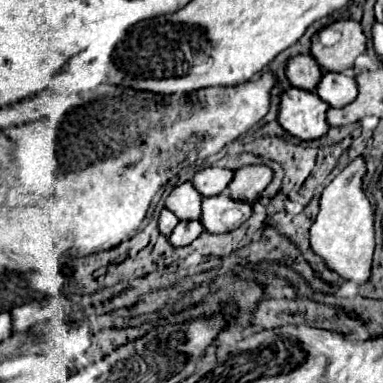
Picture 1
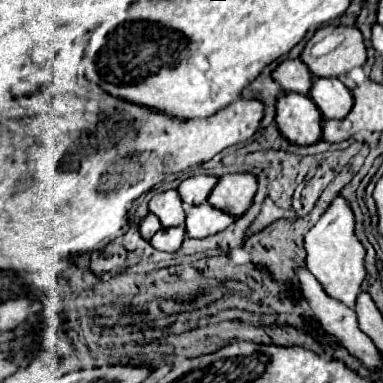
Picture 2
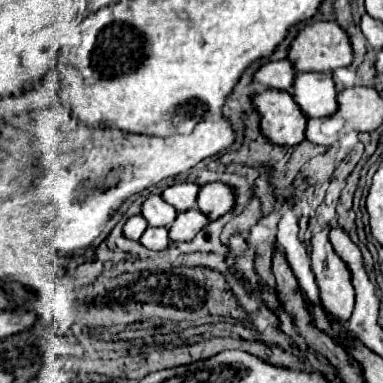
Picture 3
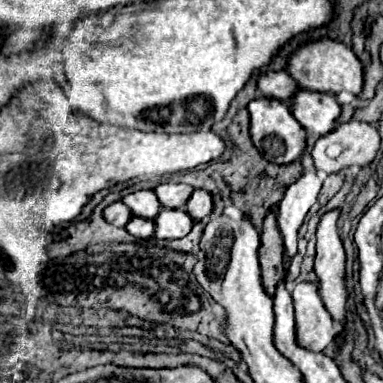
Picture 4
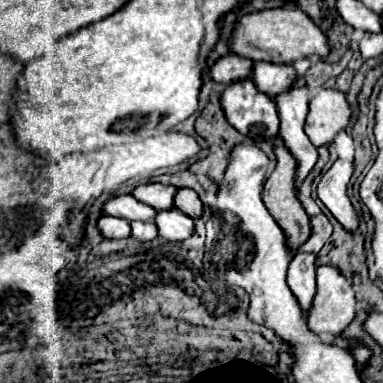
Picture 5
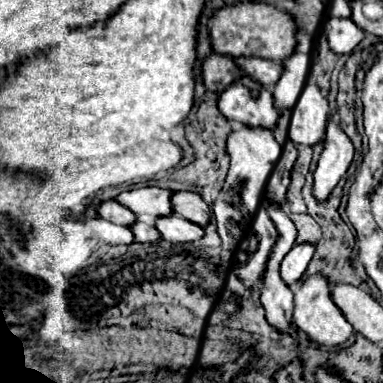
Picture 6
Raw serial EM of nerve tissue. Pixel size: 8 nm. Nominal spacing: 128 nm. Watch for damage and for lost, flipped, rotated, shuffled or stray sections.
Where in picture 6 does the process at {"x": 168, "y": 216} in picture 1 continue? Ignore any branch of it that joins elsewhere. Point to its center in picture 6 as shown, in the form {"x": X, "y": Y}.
{"x": 106, "y": 232}

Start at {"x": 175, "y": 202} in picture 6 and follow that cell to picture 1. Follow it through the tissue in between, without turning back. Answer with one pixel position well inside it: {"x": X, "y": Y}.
{"x": 250, "y": 182}

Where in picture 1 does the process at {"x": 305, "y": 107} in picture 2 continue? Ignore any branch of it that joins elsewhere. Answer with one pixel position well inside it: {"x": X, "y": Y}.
{"x": 304, "y": 114}

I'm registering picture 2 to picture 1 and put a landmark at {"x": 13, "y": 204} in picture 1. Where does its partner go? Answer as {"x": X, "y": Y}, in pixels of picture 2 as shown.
{"x": 17, "y": 191}

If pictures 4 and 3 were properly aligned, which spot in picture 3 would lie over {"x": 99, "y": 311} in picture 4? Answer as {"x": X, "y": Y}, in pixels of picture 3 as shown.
{"x": 125, "y": 327}

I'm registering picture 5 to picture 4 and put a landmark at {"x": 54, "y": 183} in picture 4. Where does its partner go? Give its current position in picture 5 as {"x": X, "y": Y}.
{"x": 54, "y": 213}

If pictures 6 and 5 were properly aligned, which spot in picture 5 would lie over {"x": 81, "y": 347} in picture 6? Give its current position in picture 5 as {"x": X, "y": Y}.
{"x": 72, "y": 345}

